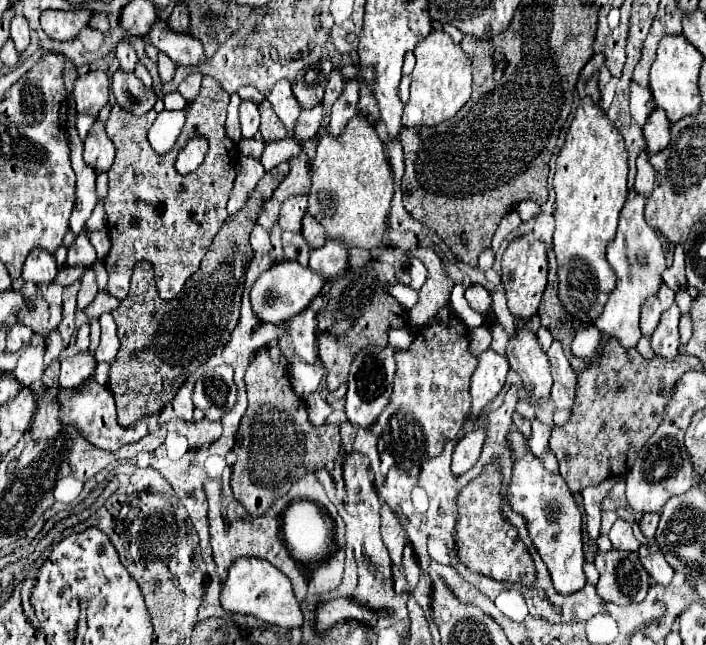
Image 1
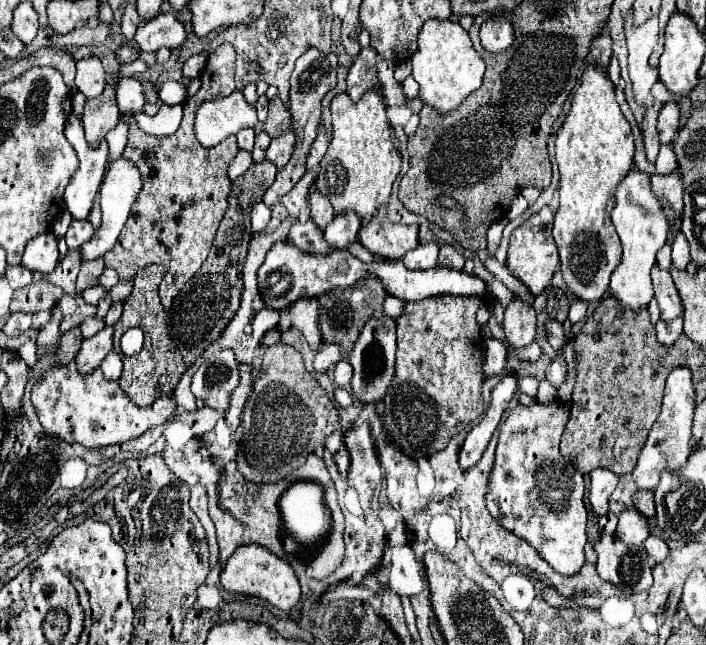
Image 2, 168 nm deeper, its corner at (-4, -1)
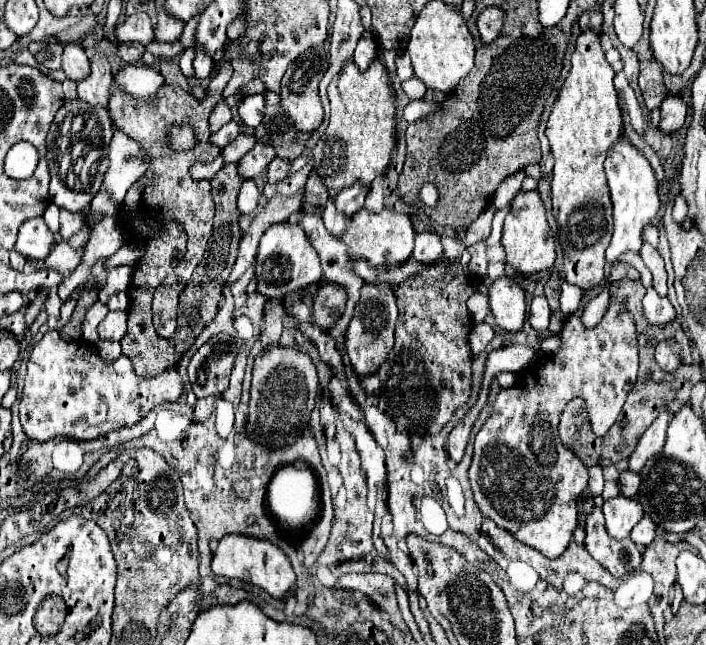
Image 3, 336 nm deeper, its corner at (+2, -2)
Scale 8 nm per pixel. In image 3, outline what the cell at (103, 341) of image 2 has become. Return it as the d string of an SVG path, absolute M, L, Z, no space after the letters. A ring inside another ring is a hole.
M122 310L108 312L108 316L98 326L100 338L104 338L104 340L120 340L128 330L126 322L128 322L128 314L126 312L122 312Z

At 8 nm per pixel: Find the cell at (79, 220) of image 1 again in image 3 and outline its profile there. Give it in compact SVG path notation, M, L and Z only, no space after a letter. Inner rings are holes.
M64 100L46 134L46 160L50 166L50 200L72 212L84 212L102 186L108 170L108 146L112 140L112 118L108 108L88 102Z

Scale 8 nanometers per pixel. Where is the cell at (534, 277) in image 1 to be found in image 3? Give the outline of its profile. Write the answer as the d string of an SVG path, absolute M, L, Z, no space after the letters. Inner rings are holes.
M520 190L514 196L514 200L510 204L510 212L504 220L502 244L506 248L506 262L520 274L532 274L532 272L552 268L554 258L556 258L554 234L546 222L544 202L542 202L538 190Z

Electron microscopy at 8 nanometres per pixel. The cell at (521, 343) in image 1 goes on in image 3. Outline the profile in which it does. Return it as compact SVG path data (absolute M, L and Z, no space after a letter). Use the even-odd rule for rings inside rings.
M510 276L494 280L488 286L488 300L496 322L504 330L508 332L520 330L520 326L526 320L526 302L524 302L524 290L520 288L518 280Z

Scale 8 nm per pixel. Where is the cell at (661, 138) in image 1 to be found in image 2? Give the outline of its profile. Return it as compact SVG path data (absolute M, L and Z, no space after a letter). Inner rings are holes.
M670 101L662 107L658 115L658 135L662 145L670 145L680 127L680 107L676 101Z

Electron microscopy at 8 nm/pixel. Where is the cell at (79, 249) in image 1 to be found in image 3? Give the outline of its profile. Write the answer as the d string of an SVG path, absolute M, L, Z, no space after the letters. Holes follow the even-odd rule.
M60 208L60 236L64 240L68 240L72 234L76 234L76 230L82 228L82 224L84 224L84 218L80 214Z

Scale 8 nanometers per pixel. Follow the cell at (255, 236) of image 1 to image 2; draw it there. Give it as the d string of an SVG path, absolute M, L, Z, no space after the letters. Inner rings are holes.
M256 203L252 205L252 233L254 237L266 233L266 227L270 223L270 209L264 203Z

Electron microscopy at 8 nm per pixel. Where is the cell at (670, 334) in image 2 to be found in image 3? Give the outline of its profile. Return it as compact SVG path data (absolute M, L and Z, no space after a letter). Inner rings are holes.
M648 288L644 296L644 316L648 318L650 324L658 326L658 324L666 324L674 320L676 312L674 312L672 302L666 296L658 296L654 288Z

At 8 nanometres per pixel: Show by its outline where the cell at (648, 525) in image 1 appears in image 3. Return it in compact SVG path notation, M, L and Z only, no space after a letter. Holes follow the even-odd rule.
M624 470L624 472L620 472L620 478L618 478L620 494L626 496L626 498L636 496L636 492L638 492L638 482L640 482L640 476L634 474L632 470Z

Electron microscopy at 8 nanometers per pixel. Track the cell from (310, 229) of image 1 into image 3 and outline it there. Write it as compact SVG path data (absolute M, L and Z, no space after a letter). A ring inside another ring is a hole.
M312 170L310 176L308 176L308 182L306 182L306 192L304 192L306 202L316 206L316 208L322 208L326 204L328 196L330 196L330 192L328 192L326 184L322 182L320 174L316 170Z

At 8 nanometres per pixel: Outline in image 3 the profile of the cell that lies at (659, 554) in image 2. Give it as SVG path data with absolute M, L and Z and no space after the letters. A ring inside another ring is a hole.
M644 516L634 528L632 528L632 532L630 532L630 538L632 538L632 542L634 544L638 544L640 548L646 548L652 540L654 540L654 536L656 536L656 526L654 526L654 522L648 518L648 516Z

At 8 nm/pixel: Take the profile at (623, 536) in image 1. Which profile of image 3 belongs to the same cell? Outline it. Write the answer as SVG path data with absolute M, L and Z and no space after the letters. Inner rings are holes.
M622 494L612 500L606 500L602 510L606 518L606 530L612 538L628 538L638 518L644 516L640 502L636 498L626 498Z

